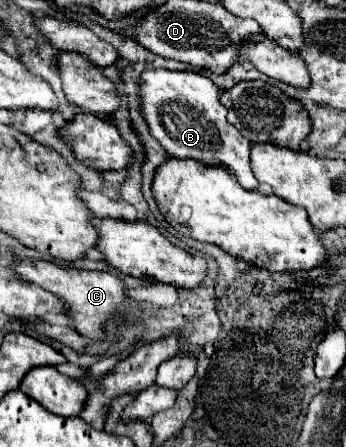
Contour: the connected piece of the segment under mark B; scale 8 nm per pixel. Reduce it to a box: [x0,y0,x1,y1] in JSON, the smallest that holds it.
[141,69,261,191]

